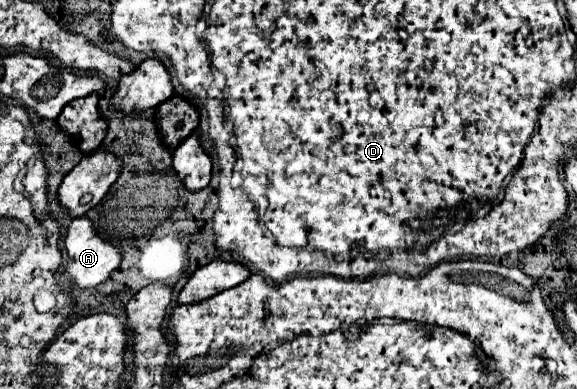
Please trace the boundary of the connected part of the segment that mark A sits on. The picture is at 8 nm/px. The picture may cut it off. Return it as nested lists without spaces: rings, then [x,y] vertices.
[[[82,216],[82,218],[76,218],[70,222],[68,230],[66,230],[66,236],[64,236],[64,248],[66,248],[66,254],[68,254],[68,264],[66,264],[66,270],[64,270],[64,276],[72,282],[72,286],[78,286],[78,288],[96,288],[98,284],[102,284],[110,272],[120,264],[120,250],[108,242],[104,242],[92,228],[92,222]]]

